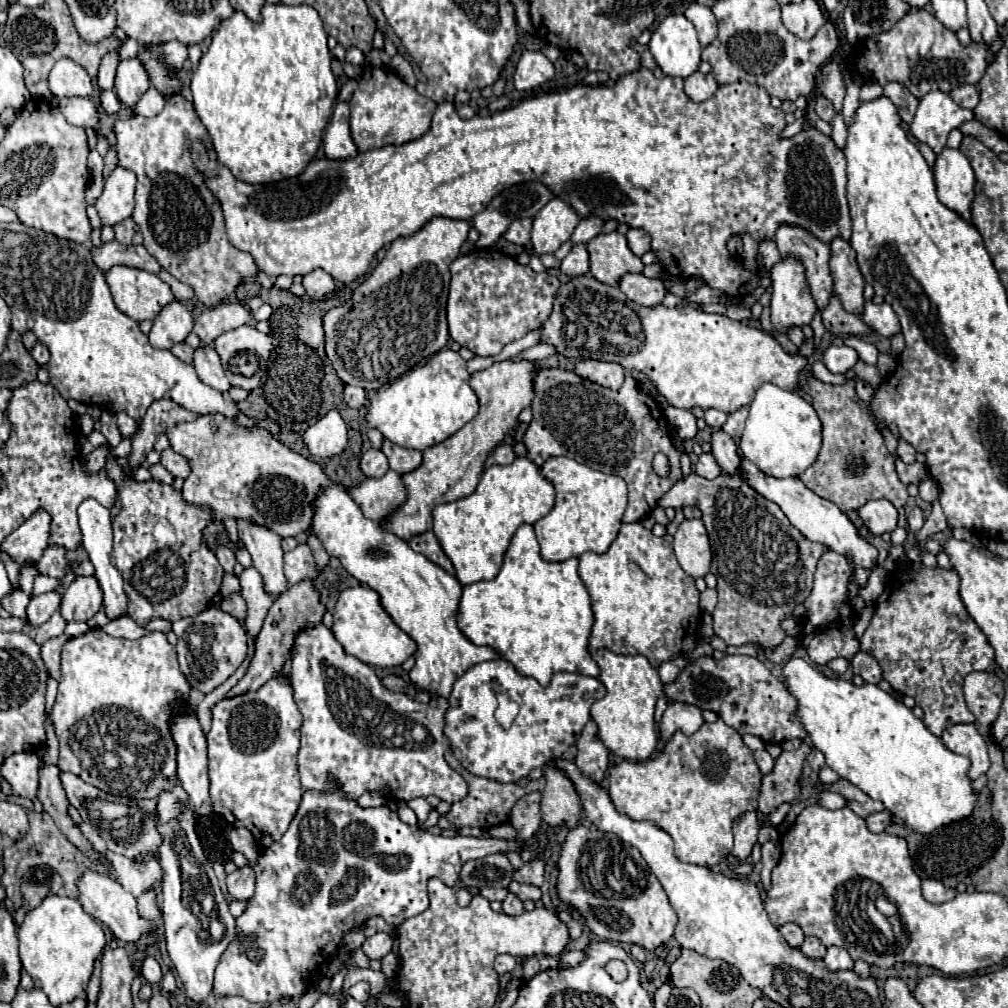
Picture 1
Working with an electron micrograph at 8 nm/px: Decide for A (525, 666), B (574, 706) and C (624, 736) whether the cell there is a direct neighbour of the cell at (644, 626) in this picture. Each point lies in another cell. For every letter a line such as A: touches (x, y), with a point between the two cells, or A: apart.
A: touches (590, 604)
B: apart
C: touches (627, 654)

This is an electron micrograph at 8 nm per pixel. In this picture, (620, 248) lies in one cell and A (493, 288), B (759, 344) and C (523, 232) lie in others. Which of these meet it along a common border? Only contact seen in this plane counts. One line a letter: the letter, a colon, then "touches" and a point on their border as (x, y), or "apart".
A: apart
B: touches (602, 282)
C: apart

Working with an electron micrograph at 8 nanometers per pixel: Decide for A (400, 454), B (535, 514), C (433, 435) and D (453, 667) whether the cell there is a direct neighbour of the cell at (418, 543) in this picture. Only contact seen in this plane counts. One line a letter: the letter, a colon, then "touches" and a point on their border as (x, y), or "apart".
A: apart
B: touches (443, 550)
C: apart
D: touches (428, 559)

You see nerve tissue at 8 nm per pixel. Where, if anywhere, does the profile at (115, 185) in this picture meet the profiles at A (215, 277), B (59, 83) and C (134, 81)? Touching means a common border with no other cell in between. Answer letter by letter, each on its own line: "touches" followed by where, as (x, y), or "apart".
A: touches (134, 187)
B: apart
C: apart

